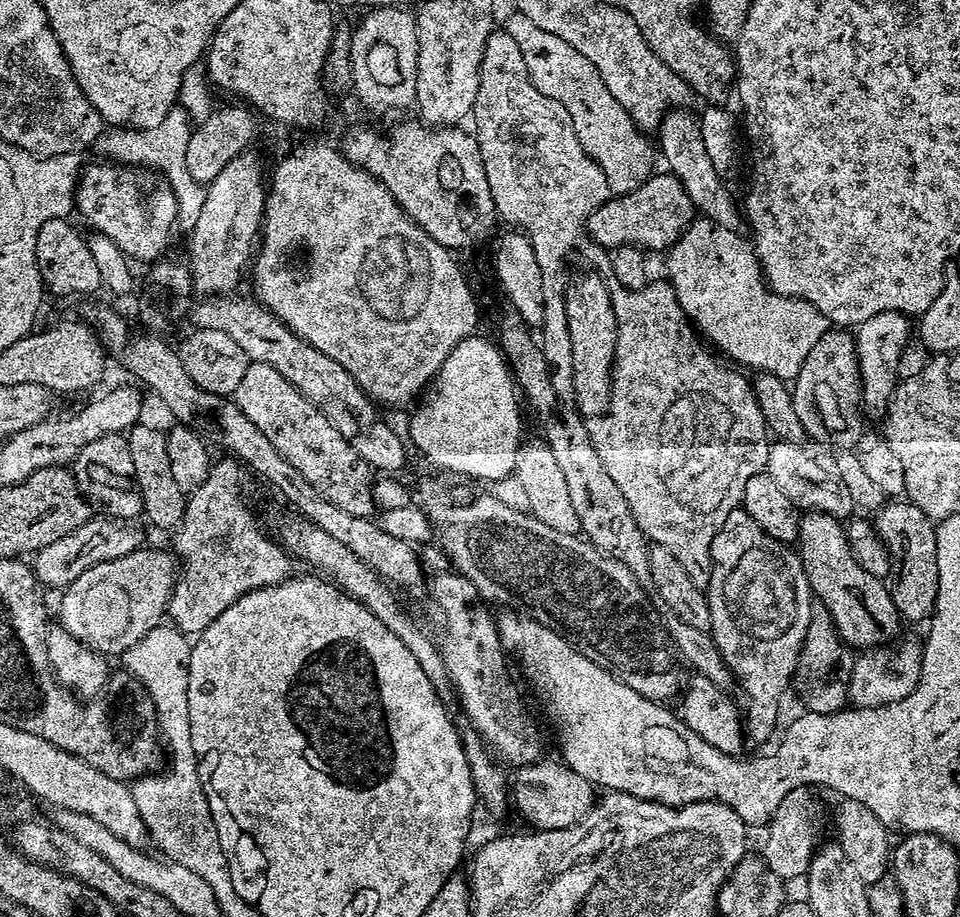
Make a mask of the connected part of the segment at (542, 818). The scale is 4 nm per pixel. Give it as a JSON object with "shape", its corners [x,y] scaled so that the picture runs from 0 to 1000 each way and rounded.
{"shape":[[[564,827],[556,833],[547,833],[535,846],[535,858],[531,868],[542,880],[542,885],[551,894],[555,904],[568,907],[582,903],[597,903],[616,883],[623,871],[622,860],[606,844],[594,840],[594,835],[582,828]]]}

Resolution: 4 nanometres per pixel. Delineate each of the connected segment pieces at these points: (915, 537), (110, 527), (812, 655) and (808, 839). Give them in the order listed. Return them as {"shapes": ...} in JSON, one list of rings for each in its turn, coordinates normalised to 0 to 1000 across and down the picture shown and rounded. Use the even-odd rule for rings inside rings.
{"shapes":[[[[933,543],[922,549],[911,559],[910,570],[917,590],[926,600],[939,598],[942,603],[935,606],[932,621],[933,634],[928,634],[927,644],[931,661],[943,677],[966,677],[975,665],[977,652],[977,609],[975,607],[975,571],[955,550],[942,543]],[[938,619],[938,621],[936,621]]],[[[97,563],[86,570],[81,577],[69,582],[68,586],[54,591],[52,595],[44,597],[34,605],[33,621],[38,631],[43,638],[60,639],[68,641],[94,617],[104,616],[108,612],[117,612],[119,609],[130,607],[140,599],[149,597],[150,582],[145,570],[134,567],[125,567],[121,564]]],[[[853,656],[847,658],[844,683],[833,710],[831,740],[827,746],[827,750],[833,754],[833,763],[841,775],[852,779],[879,775],[885,763],[883,745],[888,738],[889,719],[889,708],[876,696],[869,683],[869,674],[863,672],[860,661]]],[[[841,858],[823,862],[798,903],[800,913],[796,916],[794,938],[799,950],[814,961],[825,960],[828,955],[836,956],[852,925],[850,911],[853,909],[854,897],[858,894],[858,881],[842,864],[845,863]]]]}

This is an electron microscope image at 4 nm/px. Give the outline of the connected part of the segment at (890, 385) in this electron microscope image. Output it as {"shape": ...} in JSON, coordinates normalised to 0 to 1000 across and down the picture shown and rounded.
{"shape":[[[920,340],[910,342],[902,351],[898,351],[890,362],[893,388],[896,393],[897,434],[899,448],[905,455],[920,455],[925,447],[925,437],[933,425],[938,414],[935,408],[935,390],[940,390],[940,382],[952,366],[952,353],[947,346],[939,340]]]}

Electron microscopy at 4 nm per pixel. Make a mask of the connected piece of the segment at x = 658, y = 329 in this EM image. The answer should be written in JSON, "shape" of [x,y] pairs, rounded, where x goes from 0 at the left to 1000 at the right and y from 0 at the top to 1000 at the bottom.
{"shape":[[[680,304],[668,315],[644,312],[644,323],[638,323],[640,347],[643,351],[643,377],[638,399],[638,441],[642,447],[633,447],[629,454],[614,457],[611,459],[613,472],[619,482],[619,491],[623,491],[623,499],[627,499],[627,508],[631,508],[635,521],[640,521],[641,528],[644,529],[644,534],[648,534],[648,543],[652,543],[652,547],[672,585],[679,593],[689,593],[694,595],[694,600],[699,600],[702,609],[706,609],[706,613],[710,613],[710,618],[715,621],[715,626],[719,626],[721,634],[733,639],[736,638],[738,628],[742,624],[744,587],[752,578],[756,565],[760,565],[760,561],[774,551],[777,526],[781,526],[781,521],[785,521],[790,516],[799,511],[802,472],[788,437],[784,415],[778,414],[771,407],[774,405],[770,400],[764,399],[761,396],[758,396],[759,398],[750,397],[751,389],[727,365],[721,349],[708,333],[699,309],[689,305],[681,306]]]}

